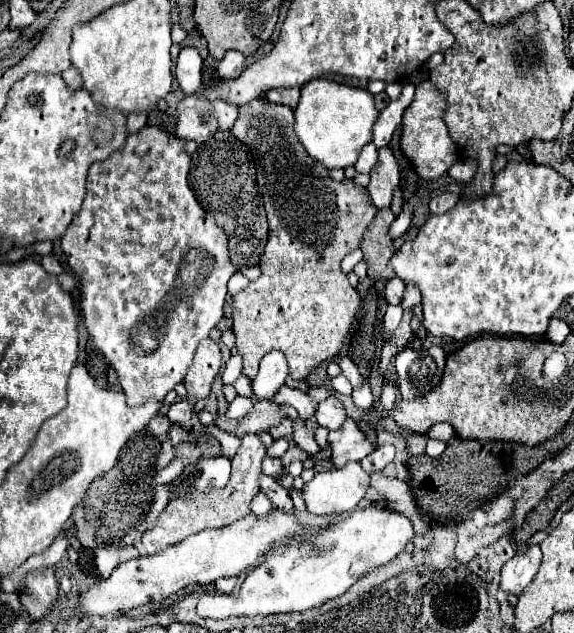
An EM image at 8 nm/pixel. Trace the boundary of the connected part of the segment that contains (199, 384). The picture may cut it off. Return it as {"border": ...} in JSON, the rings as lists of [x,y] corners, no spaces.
{"border":[[[202,340],[196,350],[194,364],[190,366],[184,380],[190,402],[198,402],[210,396],[210,386],[216,374],[220,372],[220,366],[222,366],[222,354],[218,344],[214,340]]]}

